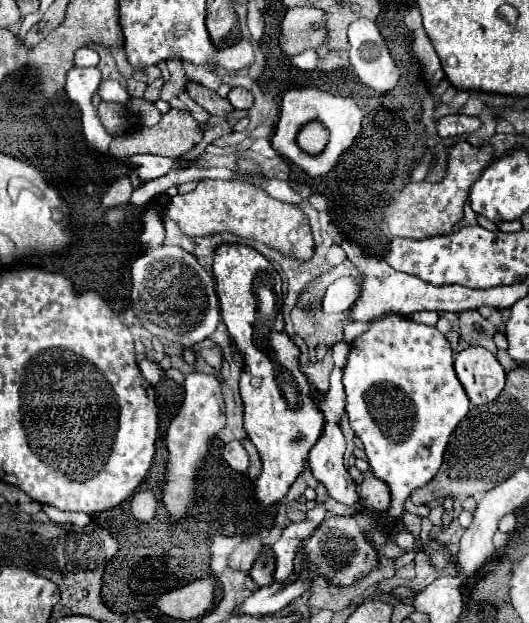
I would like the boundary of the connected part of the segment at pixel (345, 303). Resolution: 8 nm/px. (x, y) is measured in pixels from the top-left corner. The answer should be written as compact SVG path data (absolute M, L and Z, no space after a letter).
M338 278L332 286L328 286L328 294L324 296L320 308L328 314L338 314L338 312L346 312L352 302L358 298L360 294L360 280L356 278Z

